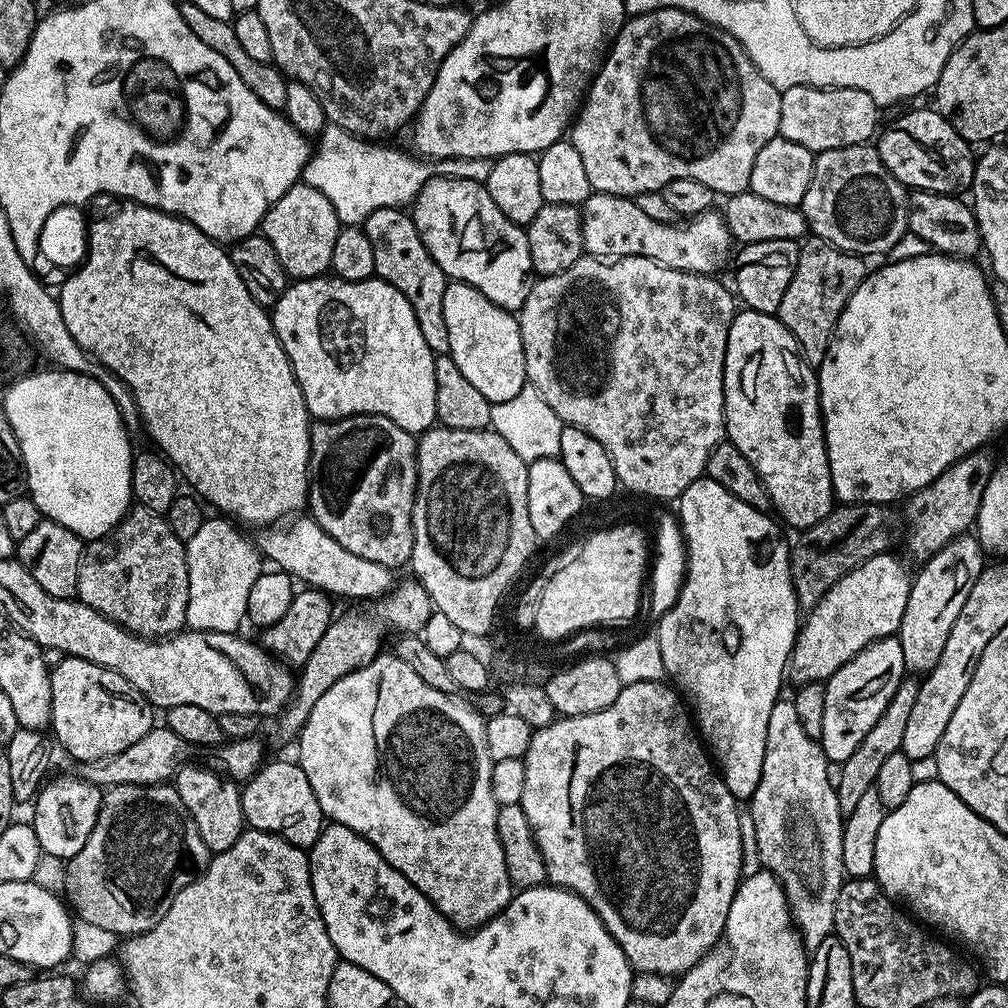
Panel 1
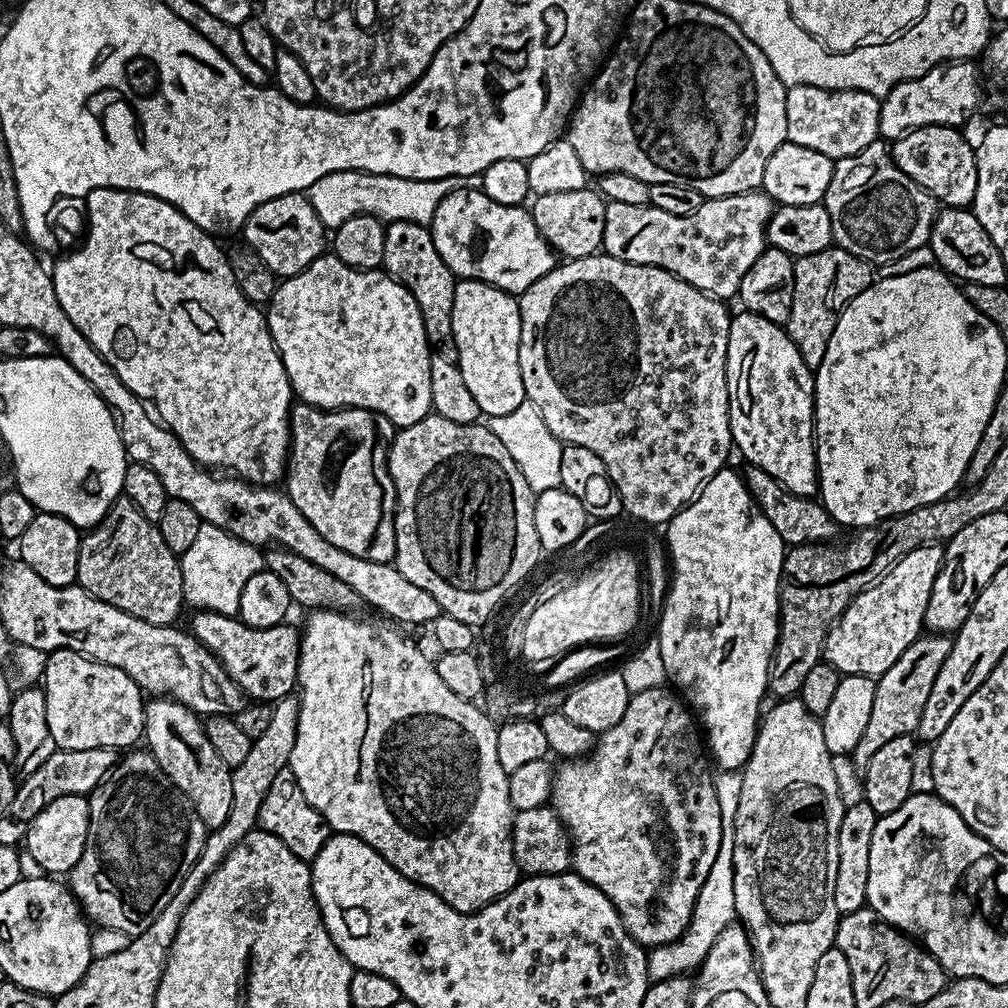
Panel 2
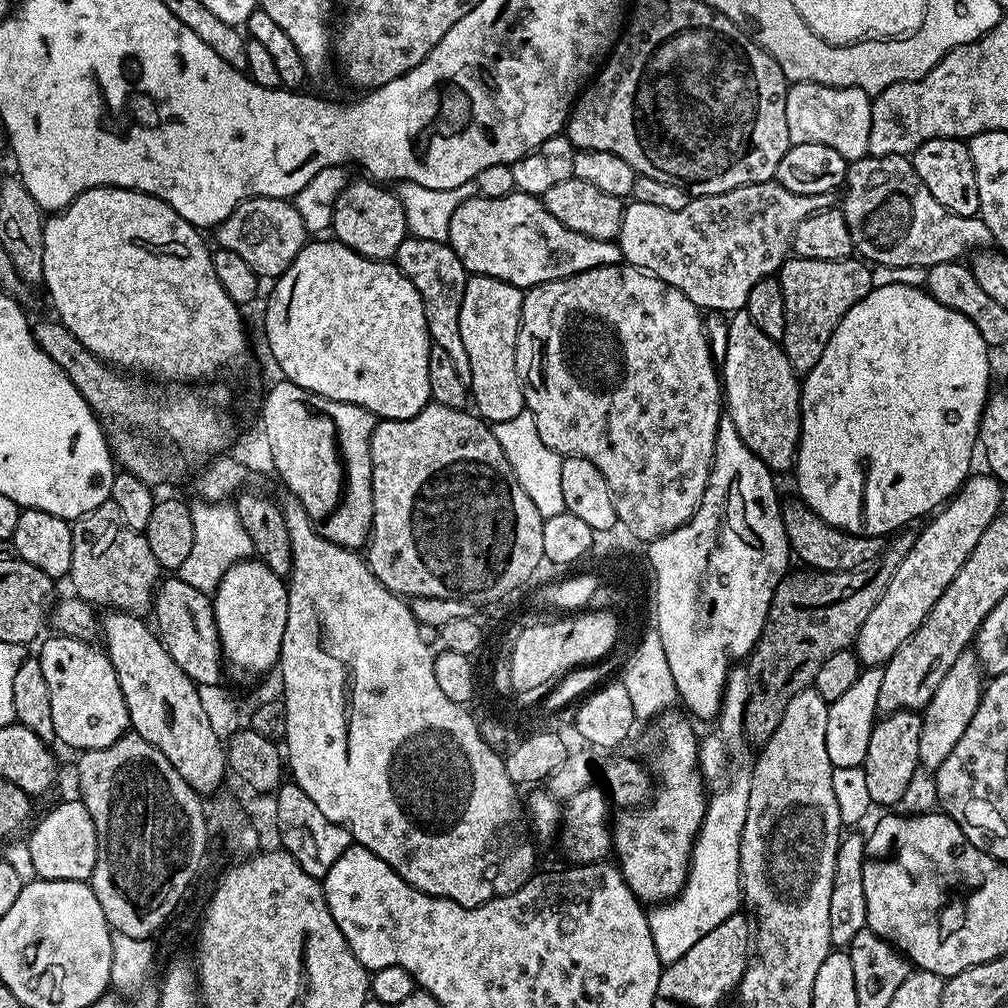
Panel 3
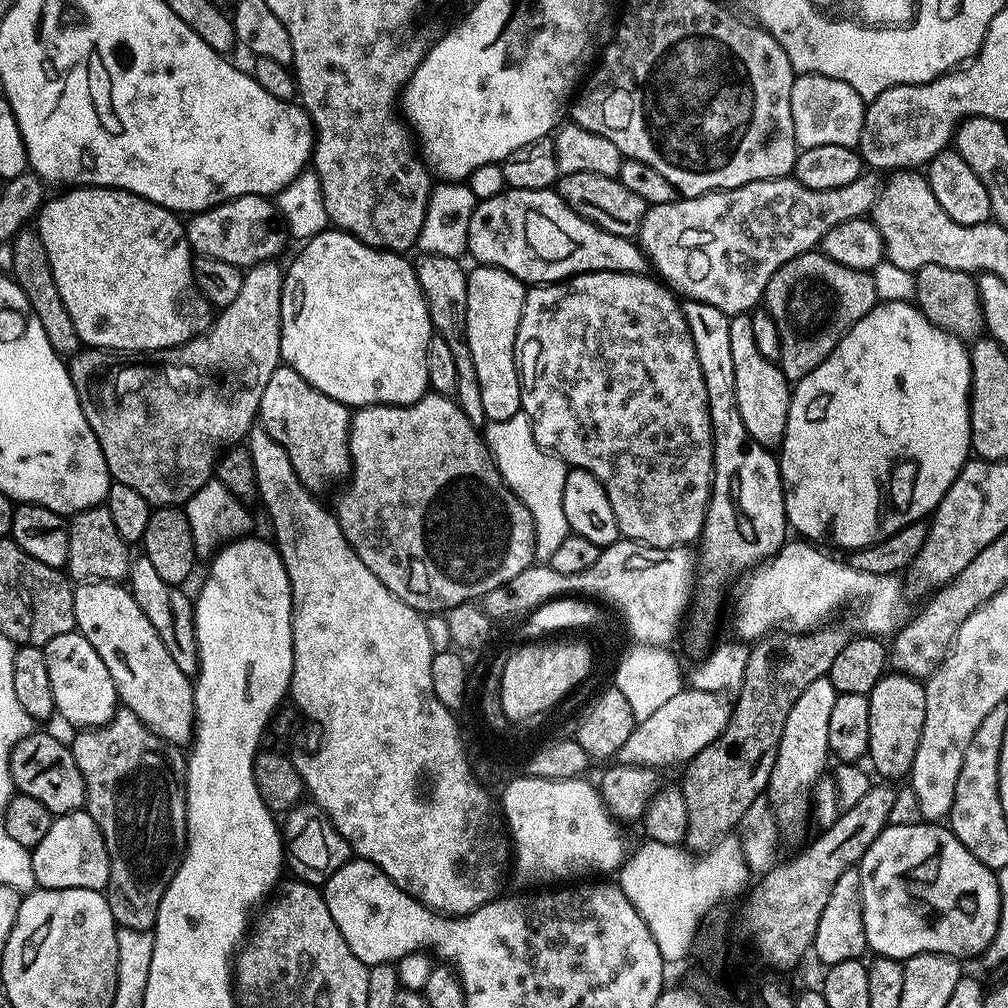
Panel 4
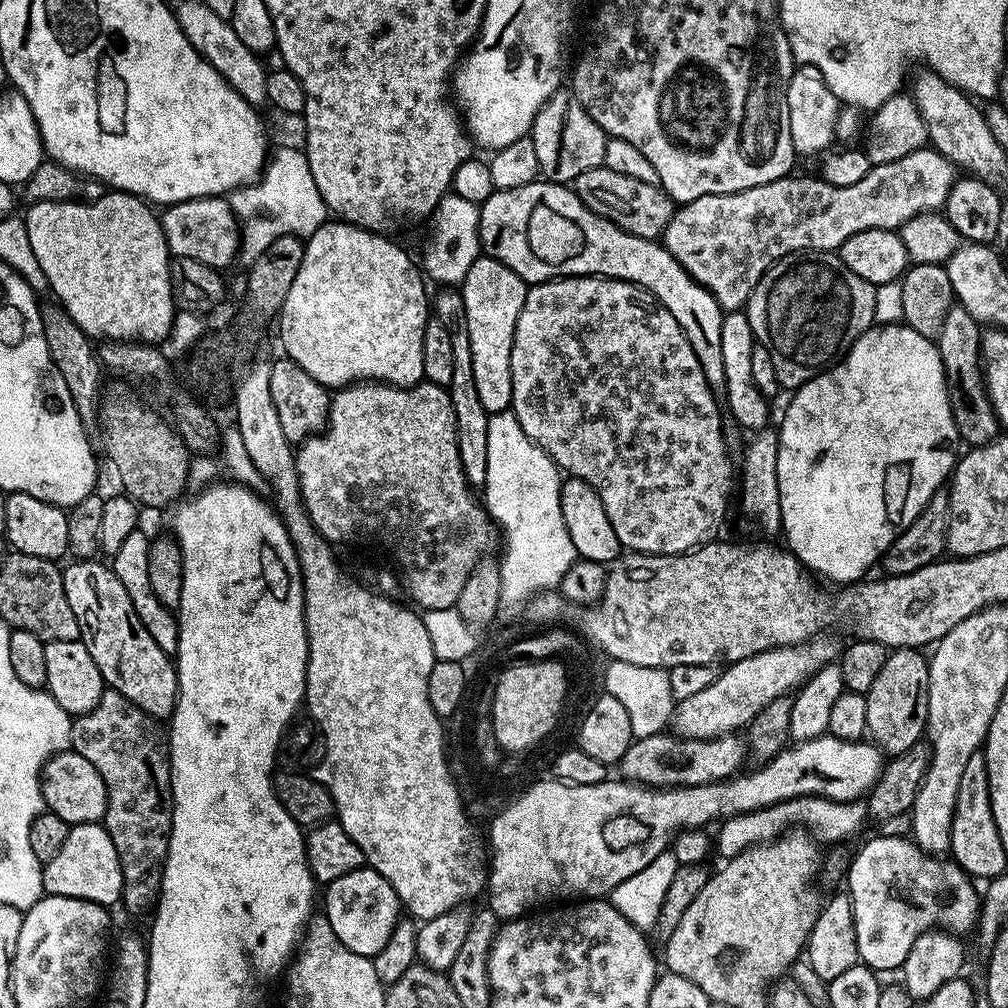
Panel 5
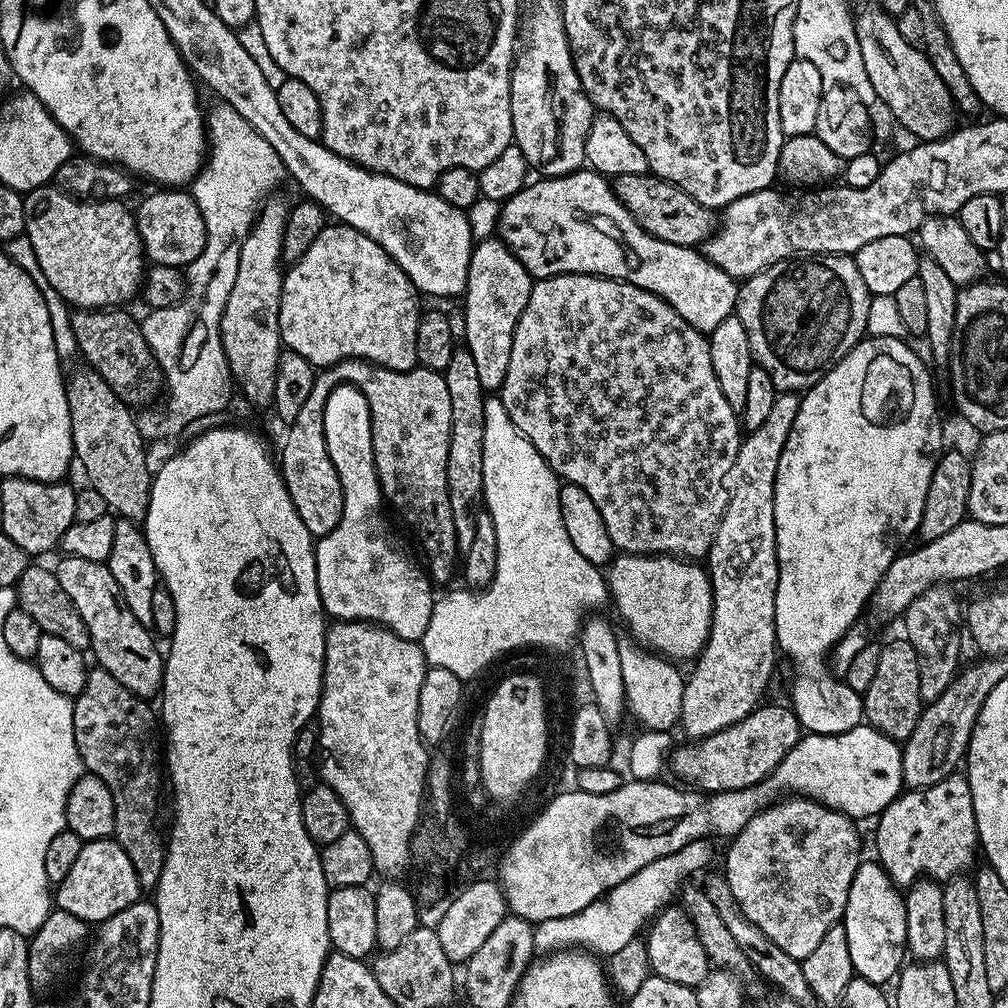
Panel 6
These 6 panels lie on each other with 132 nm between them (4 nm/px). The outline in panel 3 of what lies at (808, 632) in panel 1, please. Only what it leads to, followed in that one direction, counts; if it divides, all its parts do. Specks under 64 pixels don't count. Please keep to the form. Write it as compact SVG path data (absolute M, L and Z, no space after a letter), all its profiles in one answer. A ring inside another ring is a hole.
M991 474L976 475L969 475L958 494L927 521L929 524L924 529L916 532L916 541L910 554L902 558L898 570L894 570L894 578L890 578L890 586L886 586L886 594L878 598L878 606L870 610L866 622L862 622L862 630L858 630L854 651L861 665L887 664L891 656L916 633L926 614L930 614L934 602L942 598L954 574L962 570L966 558L974 546L978 546L978 538L982 538L990 522L1000 515L1005 489Z

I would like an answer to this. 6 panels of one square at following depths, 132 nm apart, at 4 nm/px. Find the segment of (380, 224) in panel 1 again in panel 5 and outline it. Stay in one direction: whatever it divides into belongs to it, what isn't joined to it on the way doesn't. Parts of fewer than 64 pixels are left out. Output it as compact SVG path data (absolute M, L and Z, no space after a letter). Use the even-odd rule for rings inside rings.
M444 286L440 293L434 296L434 316L450 330L454 338L454 378L450 385L450 395L454 406L456 419L456 437L458 438L458 454L462 458L462 470L466 474L469 484L482 486L486 482L486 458L488 456L489 413L486 406L482 406L478 398L478 389L474 387L474 366L470 354L470 338L468 337L468 323L466 322L466 306L463 291L452 286Z

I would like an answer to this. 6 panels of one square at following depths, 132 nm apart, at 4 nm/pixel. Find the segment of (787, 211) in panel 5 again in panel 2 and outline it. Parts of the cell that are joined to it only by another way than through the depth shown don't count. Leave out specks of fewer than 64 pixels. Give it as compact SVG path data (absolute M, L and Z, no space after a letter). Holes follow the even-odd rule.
M753 190L733 196L713 196L705 199L694 214L666 214L651 204L631 204L630 202L606 203L606 224L604 230L603 251L622 262L658 266L703 292L709 292L717 300L731 301L739 293L742 277L746 270L758 262L766 247L768 220L772 217L774 202L762 190Z

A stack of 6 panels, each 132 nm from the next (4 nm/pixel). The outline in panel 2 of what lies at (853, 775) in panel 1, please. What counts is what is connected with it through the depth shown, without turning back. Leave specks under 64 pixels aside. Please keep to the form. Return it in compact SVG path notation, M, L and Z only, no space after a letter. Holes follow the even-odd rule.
M922 634L910 646L906 646L906 650L902 650L902 658L898 658L898 662L890 666L890 670L878 677L874 690L874 706L870 706L866 730L862 730L862 738L858 738L858 746L850 754L860 770L867 767L874 754L882 746L886 746L886 742L915 733L930 690L934 686L934 678L938 678L938 670L942 670L942 662L946 662L946 654L950 654L951 649L951 635Z

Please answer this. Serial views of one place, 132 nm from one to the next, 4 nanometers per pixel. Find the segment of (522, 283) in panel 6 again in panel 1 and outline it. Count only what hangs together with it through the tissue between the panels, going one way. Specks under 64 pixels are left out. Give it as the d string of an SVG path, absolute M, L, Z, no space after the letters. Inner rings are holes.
M452 280L446 286L446 294L442 298L442 318L446 318L446 334L450 334L450 350L447 355L462 370L462 375L485 396L492 405L498 402L510 402L518 390L526 387L528 375L522 350L522 334L520 321L513 313L502 306L490 302L479 290L460 280Z

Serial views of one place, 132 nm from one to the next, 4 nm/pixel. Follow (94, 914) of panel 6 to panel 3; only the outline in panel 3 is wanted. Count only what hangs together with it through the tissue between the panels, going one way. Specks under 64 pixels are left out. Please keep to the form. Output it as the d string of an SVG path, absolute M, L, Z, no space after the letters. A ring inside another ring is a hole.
M79 798L64 800L57 808L50 809L28 836L28 856L36 871L33 873L41 880L91 881L97 850L94 818L90 818L90 810L86 810Z

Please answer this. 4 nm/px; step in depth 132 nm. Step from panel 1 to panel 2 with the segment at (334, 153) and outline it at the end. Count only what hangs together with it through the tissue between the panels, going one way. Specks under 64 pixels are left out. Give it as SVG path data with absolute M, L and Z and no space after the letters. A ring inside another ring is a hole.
M335 172L318 178L318 182L308 188L306 195L310 206L314 206L314 214L318 214L318 218L328 230L342 226L346 218L355 216L376 216L385 222L401 220L428 226L434 218L434 210L438 210L438 202L442 202L446 194L459 188L480 188L481 184L480 176L411 180L369 172Z

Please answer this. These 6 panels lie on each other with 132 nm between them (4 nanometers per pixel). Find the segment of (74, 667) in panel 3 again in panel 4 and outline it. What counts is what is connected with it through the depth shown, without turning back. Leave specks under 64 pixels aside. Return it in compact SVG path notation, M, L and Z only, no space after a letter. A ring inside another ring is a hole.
M73 630L66 634L58 634L58 638L50 638L48 644L43 645L46 658L46 674L50 674L50 690L54 690L54 702L56 712L68 724L73 724L73 729L98 728L105 724L118 710L118 697L116 683L110 678L110 670L106 670L106 662L98 658L98 650L86 642L86 638L79 630Z

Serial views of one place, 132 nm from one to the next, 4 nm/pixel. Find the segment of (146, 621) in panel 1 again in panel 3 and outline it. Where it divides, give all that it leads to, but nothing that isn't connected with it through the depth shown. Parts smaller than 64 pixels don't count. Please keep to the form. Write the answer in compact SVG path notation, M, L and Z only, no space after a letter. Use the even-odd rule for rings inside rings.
M108 499L101 508L87 512L72 524L72 537L74 558L67 574L67 579L72 580L71 591L101 609L147 617L156 599L162 569L143 532L136 532L128 526L122 518L122 510L118 510Z

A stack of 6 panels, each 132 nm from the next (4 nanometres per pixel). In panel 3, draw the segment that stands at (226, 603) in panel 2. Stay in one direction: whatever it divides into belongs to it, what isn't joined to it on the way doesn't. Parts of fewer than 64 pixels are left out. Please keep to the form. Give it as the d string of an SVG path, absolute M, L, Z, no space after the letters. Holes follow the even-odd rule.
M197 499L195 503L191 505L194 518L194 546L186 557L186 562L182 562L178 569L178 575L182 582L186 582L186 586L194 586L194 590L212 594L222 582L226 570L253 555L252 543L242 522L238 522L238 514L231 503L201 499Z

